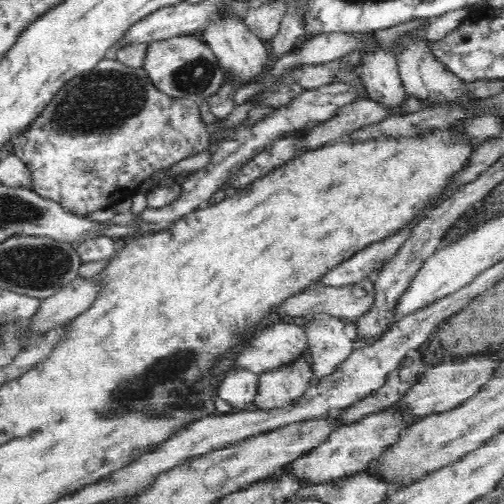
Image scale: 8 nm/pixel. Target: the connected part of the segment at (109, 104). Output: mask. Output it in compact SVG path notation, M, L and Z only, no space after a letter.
M107 55L101 60L91 71L71 78L65 86L58 92L58 95L52 100L52 103L45 108L44 112L34 120L24 134L14 140L14 154L30 169L32 173L32 190L36 191L42 198L48 198L54 202L60 203L66 210L70 211L74 216L86 217L90 212L96 212L102 208L110 208L115 206L117 199L126 194L136 193L138 188L142 186L144 180L152 178L156 172L160 170L168 170L184 158L194 156L198 152L202 152L204 148L208 148L210 138L216 134L219 122L215 124L206 124L202 120L200 114L200 103L193 102L188 98L171 98L170 96L158 91L152 84L146 71L140 68L130 68L118 62L111 55Z

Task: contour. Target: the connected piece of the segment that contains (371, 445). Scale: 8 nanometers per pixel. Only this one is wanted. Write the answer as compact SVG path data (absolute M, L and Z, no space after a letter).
M389 408L376 414L369 414L362 420L358 420L356 424L338 427L332 434L328 434L324 444L312 448L308 454L296 458L294 462L290 462L266 480L281 481L283 477L290 477L300 487L305 487L306 485L332 484L342 478L365 472L367 467L398 439L398 434L404 430L404 427L414 421L418 421L418 418L396 414Z

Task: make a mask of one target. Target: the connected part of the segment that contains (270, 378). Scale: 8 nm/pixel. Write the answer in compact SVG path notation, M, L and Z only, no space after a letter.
M304 357L294 360L290 365L260 373L253 408L281 409L292 404L311 387L312 375L313 371Z

